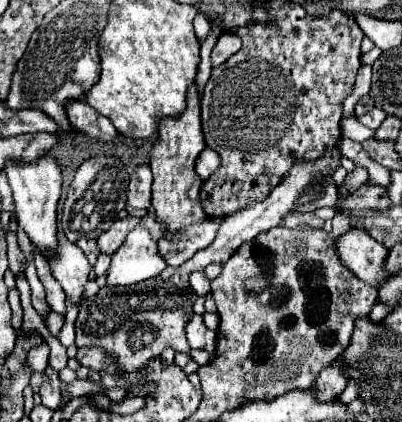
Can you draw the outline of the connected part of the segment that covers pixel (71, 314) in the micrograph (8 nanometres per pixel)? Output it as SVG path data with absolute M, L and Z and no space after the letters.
M67 301L67 321L65 321L65 325L63 325L63 329L61 329L61 335L59 335L59 341L61 341L61 345L63 347L69 347L69 345L73 345L75 343L75 317L77 317L77 309L71 305L71 301Z

